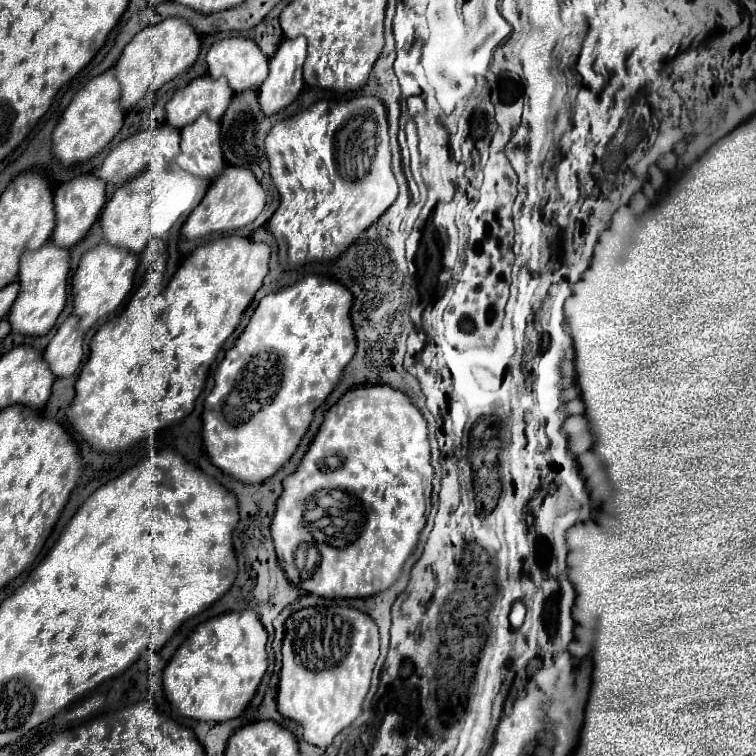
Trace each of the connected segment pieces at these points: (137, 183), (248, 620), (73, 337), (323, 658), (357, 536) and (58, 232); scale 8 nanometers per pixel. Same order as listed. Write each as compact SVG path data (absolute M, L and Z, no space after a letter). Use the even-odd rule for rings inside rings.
M172 166L172 170L144 170L140 176L120 186L114 192L114 196L108 200L100 218L102 236L106 242L112 242L114 246L140 254L146 248L148 240L162 238L168 232L168 228L172 226L170 224L172 214L174 214L174 224L184 222L188 214L198 206L206 188L208 188L206 180L194 178L182 168Z
M254 610L220 614L220 616L210 618L198 625L198 628L176 650L176 654L170 658L170 662L164 668L162 688L164 688L164 694L170 702L170 706L180 716L188 716L188 718L204 720L204 722L212 722L212 724L238 718L242 714L242 710L248 706L248 702L252 700L252 696L268 668L266 650L264 650L266 640L268 640L268 634Z
M68 316L44 350L44 360L56 376L72 376L82 362L84 332L80 332L76 324L78 318Z
M350 606L334 608L302 608L294 612L284 624L282 642L282 668L278 682L278 712L304 728L304 740L326 748L334 736L350 726L362 714L362 702L370 690L372 670L380 654L380 636L374 620Z
M356 386L356 388L348 390L324 414L324 422L322 422L314 442L310 444L308 452L304 454L298 470L284 480L284 492L280 494L280 498L276 502L276 514L274 514L270 530L272 530L278 562L280 562L282 570L286 572L288 580L294 586L298 586L300 590L306 590L310 594L324 596L324 598L364 598L364 596L372 596L372 594L378 594L378 592L390 588L396 582L396 578L400 576L402 566L408 560L408 556L412 554L412 550L420 538L420 532L426 524L426 496L431 495L432 478L434 478L434 468L430 466L430 444L428 444L426 420L424 420L422 412L410 402L410 398L404 392L394 390L390 386L360 386L360 388ZM312 542L314 542L316 550L320 552L320 558L314 564L314 574L312 574L312 548L306 548L306 544L312 546Z
M82 174L68 182L64 182L54 196L54 210L56 210L56 228L52 232L52 242L60 248L72 248L80 242L90 226L96 222L102 206L106 202L106 184L94 174Z

